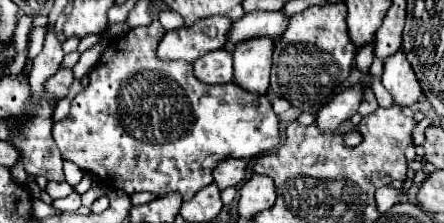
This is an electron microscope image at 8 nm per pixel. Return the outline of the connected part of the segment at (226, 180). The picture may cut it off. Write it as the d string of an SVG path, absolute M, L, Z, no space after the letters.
M225 158L219 162L219 166L213 170L213 180L215 184L225 190L229 186L239 186L245 180L245 160L239 158Z

